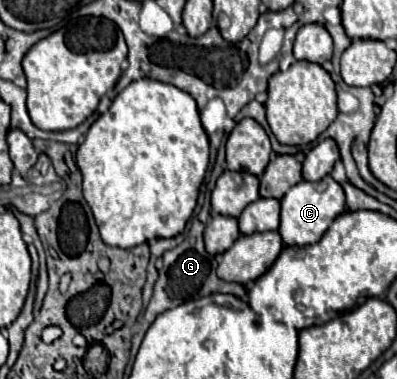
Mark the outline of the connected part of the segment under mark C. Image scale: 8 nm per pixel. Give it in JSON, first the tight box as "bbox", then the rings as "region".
{"bbox":[280,176,346,246],"region":[[[326,176],[324,182],[298,182],[292,186],[286,196],[280,200],[282,214],[280,214],[280,236],[286,246],[306,246],[318,242],[324,232],[330,228],[336,216],[340,216],[346,208],[344,202],[344,190],[338,182],[332,180],[332,176]]]}

